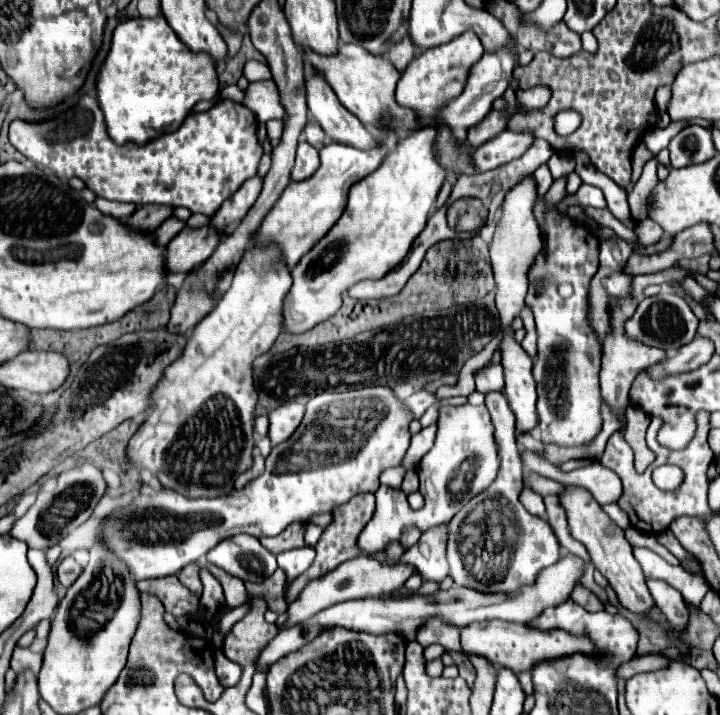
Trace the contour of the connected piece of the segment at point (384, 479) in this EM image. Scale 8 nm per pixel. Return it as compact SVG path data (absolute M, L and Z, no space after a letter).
M404 468L388 469L381 474L380 483L392 488L399 488L406 470Z

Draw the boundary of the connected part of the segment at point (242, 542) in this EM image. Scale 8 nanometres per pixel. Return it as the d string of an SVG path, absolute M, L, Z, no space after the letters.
M249 534L221 540L221 544L207 552L207 560L237 578L251 582L263 582L277 570L275 556Z

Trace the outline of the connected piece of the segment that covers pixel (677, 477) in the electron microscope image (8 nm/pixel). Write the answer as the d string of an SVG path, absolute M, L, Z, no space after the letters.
M659 466L653 470L653 482L661 490L673 490L681 484L681 480L683 480L683 472L677 466Z

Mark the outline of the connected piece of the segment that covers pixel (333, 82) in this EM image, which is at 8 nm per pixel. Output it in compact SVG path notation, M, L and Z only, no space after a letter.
M343 44L337 48L337 54L331 56L321 56L309 48L303 48L303 60L307 66L311 66L313 70L317 70L325 82L333 88L333 92L337 94L337 98L341 100L341 104L355 114L365 126L377 126L377 122L391 112L393 122L391 128L397 132L397 136L405 136L411 130L417 130L421 124L417 124L417 116L413 112L409 112L407 108L399 108L395 104L395 86L399 80L399 70L385 58L385 56L375 56L371 52L367 52L365 48L359 48L357 44Z

